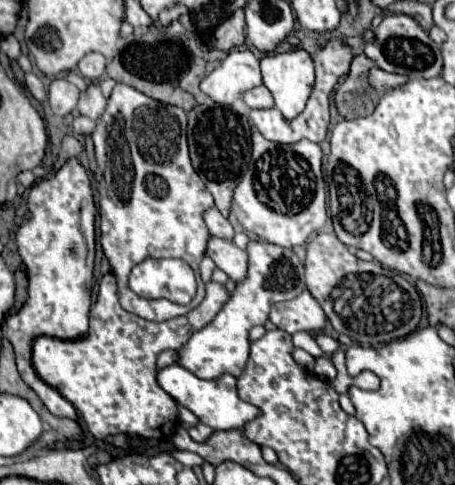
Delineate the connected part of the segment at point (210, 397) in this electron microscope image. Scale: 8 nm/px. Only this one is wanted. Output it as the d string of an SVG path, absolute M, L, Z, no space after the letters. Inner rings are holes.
M172 364L166 366L158 372L156 376L158 386L168 392L180 406L188 408L192 414L198 416L200 422L208 424L212 430L230 430L230 428L242 428L246 422L250 422L252 418L258 416L258 408L242 402L236 394L236 378L232 374L222 374L216 380L204 380L194 376L192 372L188 372L184 366L180 364Z

